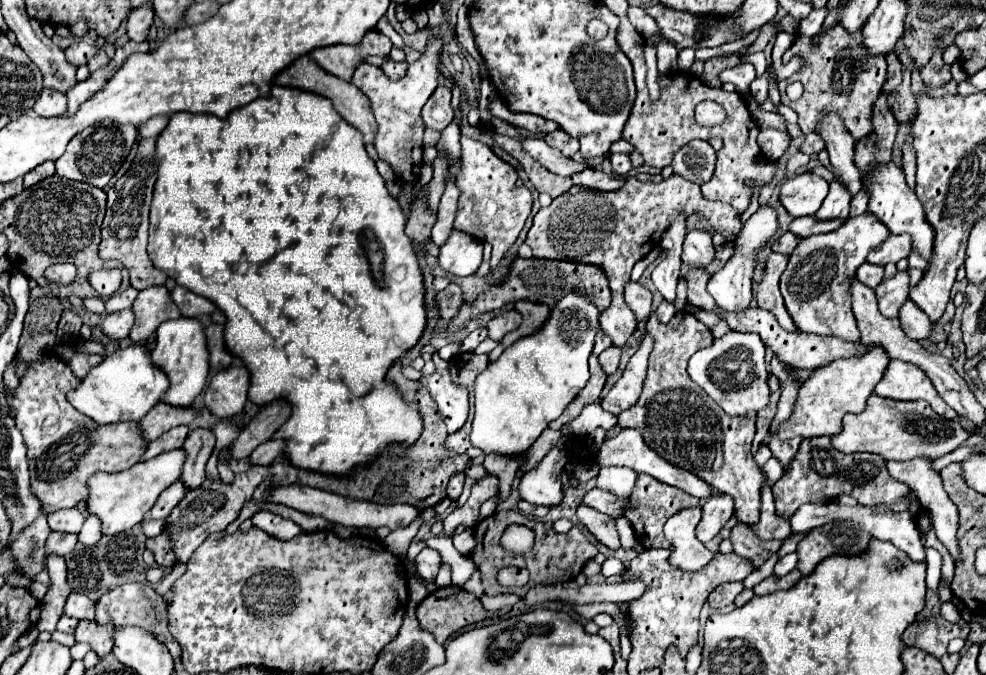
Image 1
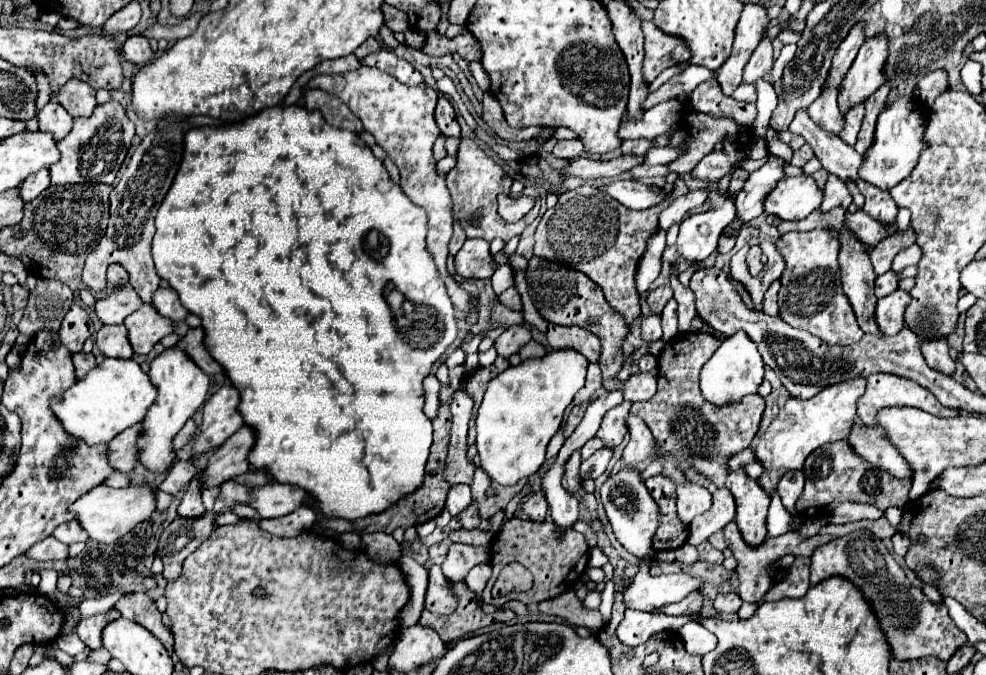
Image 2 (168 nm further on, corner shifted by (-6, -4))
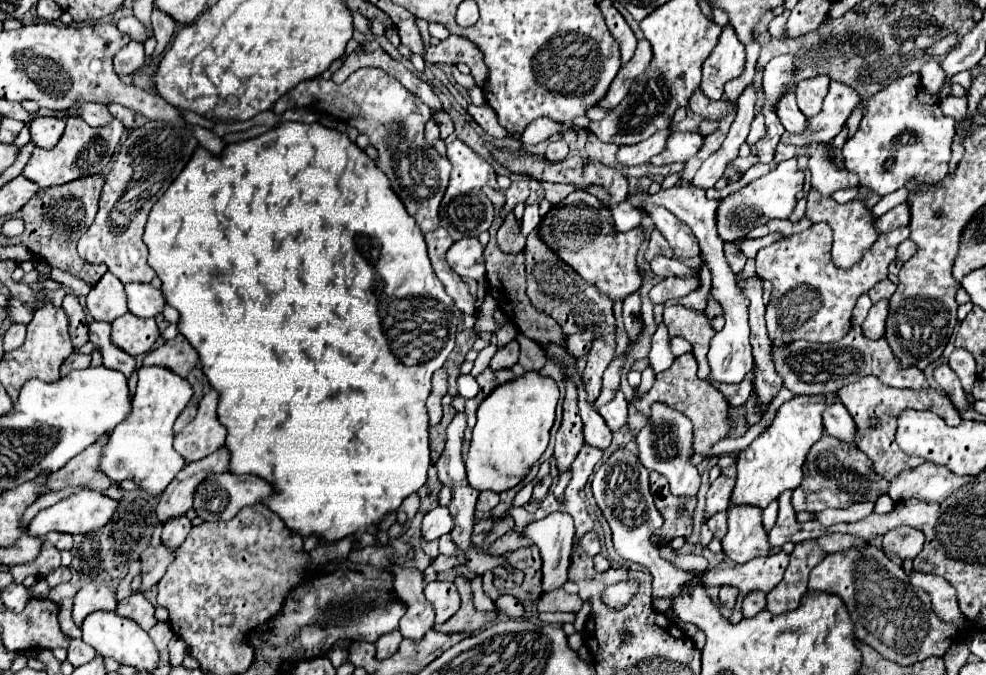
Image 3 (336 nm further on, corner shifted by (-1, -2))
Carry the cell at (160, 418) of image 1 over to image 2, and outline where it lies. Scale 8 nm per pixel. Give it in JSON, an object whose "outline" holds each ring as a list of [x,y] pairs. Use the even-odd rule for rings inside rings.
{"outline":[[[140,424],[126,428],[112,442],[108,442],[108,460],[116,472],[130,472],[138,464],[136,440],[140,434]]]}

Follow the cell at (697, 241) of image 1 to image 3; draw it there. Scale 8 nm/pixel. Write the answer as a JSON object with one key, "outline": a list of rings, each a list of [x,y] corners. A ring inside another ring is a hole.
{"outline":[[[645,206],[647,214],[653,218],[657,230],[667,238],[669,246],[675,252],[675,258],[685,260],[685,258],[697,258],[701,256],[701,248],[689,226],[681,222],[673,212],[665,210],[663,206]]]}

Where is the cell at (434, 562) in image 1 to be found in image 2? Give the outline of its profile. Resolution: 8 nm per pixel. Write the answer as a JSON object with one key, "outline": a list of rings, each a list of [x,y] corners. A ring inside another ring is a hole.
{"outline":[[[432,566],[428,590],[426,590],[426,610],[448,616],[456,610],[456,606],[458,606],[458,598],[452,596],[448,578],[442,574],[440,566]]]}

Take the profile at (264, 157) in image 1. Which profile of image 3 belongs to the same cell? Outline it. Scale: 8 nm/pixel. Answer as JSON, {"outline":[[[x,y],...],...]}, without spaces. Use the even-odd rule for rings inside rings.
{"outline":[[[285,122],[251,140],[227,144],[219,156],[199,146],[187,166],[181,170],[179,178],[155,202],[145,226],[143,240],[149,248],[149,266],[163,282],[167,304],[181,314],[177,326],[179,332],[185,334],[191,346],[199,352],[201,366],[205,376],[209,378],[211,388],[221,392],[217,414],[221,424],[227,426],[225,444],[231,450],[229,472],[257,474],[269,484],[273,484],[277,492],[281,490],[277,498],[269,498],[269,502],[265,504],[273,512],[277,512],[291,530],[297,530],[301,536],[317,534],[325,542],[333,542],[347,534],[355,534],[361,540],[361,546],[375,544],[373,524],[377,524],[387,512],[399,508],[409,494],[417,492],[425,484],[427,468],[431,462],[427,434],[429,418],[425,410],[425,400],[431,392],[431,376],[443,366],[449,350],[443,350],[435,358],[419,362],[415,366],[407,366],[397,360],[383,334],[373,282],[381,278],[387,296],[423,296],[435,300],[439,306],[453,304],[439,278],[433,274],[421,228],[407,214],[403,202],[391,190],[389,178],[377,168],[375,160],[371,160],[355,142],[347,138],[347,134],[325,128],[321,124]]]}

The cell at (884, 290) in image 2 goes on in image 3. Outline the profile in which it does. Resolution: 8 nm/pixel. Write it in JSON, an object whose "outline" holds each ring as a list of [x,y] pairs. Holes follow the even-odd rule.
{"outline":[[[885,278],[885,280],[877,282],[877,284],[875,284],[867,294],[869,294],[869,298],[871,298],[873,304],[875,304],[875,302],[879,302],[881,298],[891,298],[893,292],[895,292],[895,288],[897,288],[897,286],[895,286],[891,280]]]}

